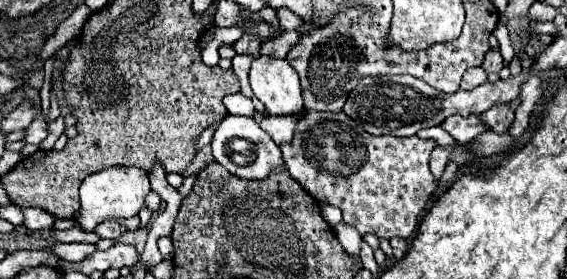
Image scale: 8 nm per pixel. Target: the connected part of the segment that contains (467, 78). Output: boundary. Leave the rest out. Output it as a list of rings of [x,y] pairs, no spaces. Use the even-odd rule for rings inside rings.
[[[474,67],[474,69],[468,69],[468,71],[464,73],[460,87],[466,89],[466,91],[470,91],[470,89],[482,85],[484,81],[486,81],[486,71],[484,71],[482,67]]]

